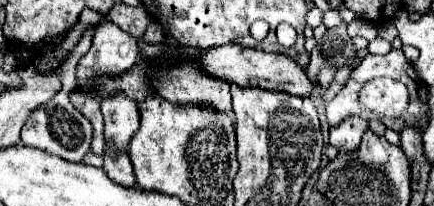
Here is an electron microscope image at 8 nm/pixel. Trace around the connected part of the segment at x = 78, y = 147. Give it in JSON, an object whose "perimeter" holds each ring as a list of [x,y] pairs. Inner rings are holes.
{"perimeter":[[[89,25],[83,33],[83,37],[79,39],[79,43],[75,45],[69,59],[60,66],[62,88],[49,103],[45,103],[45,107],[39,107],[37,111],[33,111],[33,115],[29,115],[29,119],[25,121],[23,129],[21,129],[21,143],[29,145],[29,147],[39,147],[49,155],[57,155],[65,161],[83,161],[83,157],[87,155],[87,151],[91,149],[91,139],[93,139],[93,127],[89,123],[89,119],[77,111],[69,99],[69,93],[73,91],[73,87],[77,85],[77,61],[79,57],[83,57],[91,47],[91,37],[97,25]]]}

